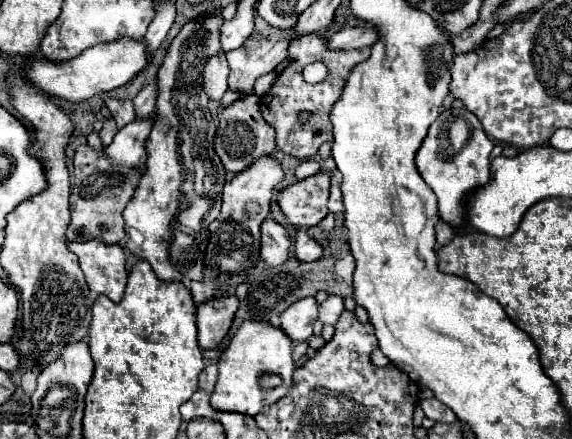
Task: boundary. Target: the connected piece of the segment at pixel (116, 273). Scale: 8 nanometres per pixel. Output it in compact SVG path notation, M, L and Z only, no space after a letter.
M89 239L85 243L69 243L69 249L79 257L89 289L119 303L127 283L123 247L107 245L101 239Z

